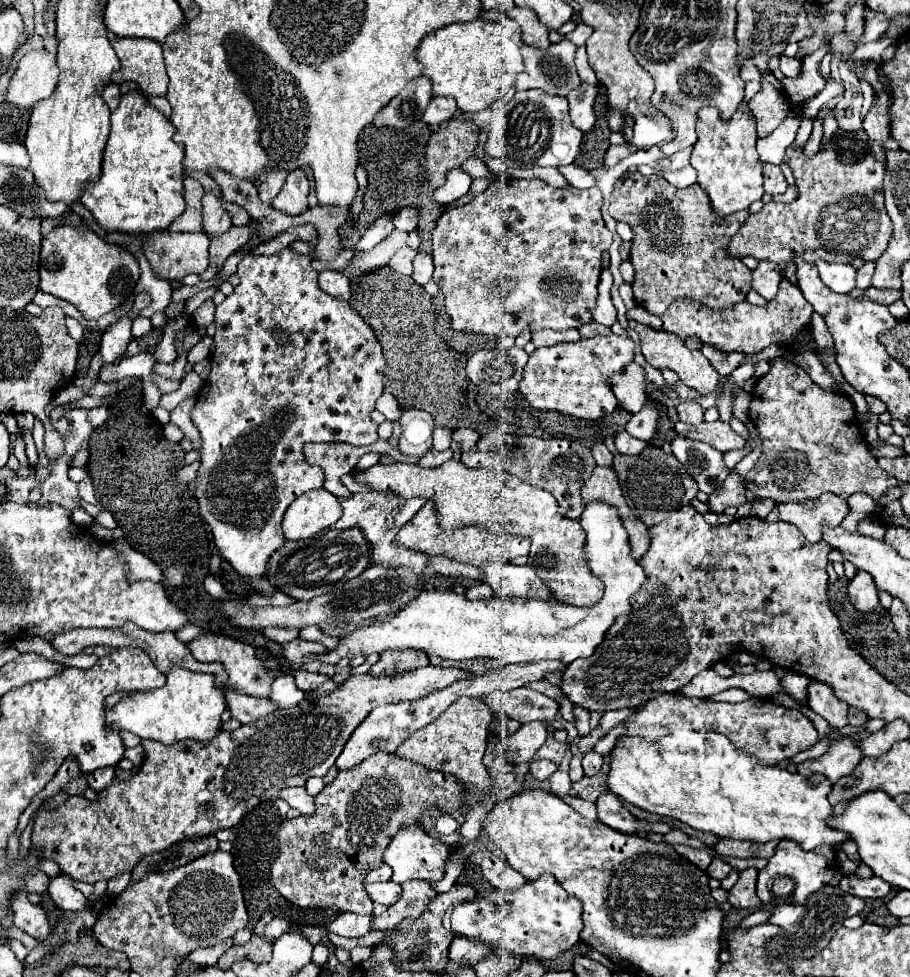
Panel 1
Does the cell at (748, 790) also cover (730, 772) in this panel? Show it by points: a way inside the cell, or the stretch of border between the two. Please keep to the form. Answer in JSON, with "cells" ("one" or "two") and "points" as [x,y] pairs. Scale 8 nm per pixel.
{"cells":"one","points":[[736,784]]}

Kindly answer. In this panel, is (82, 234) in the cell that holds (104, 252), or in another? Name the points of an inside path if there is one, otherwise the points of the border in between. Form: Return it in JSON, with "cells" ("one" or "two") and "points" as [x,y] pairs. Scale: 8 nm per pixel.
{"cells":"one","points":[[94,242]]}

